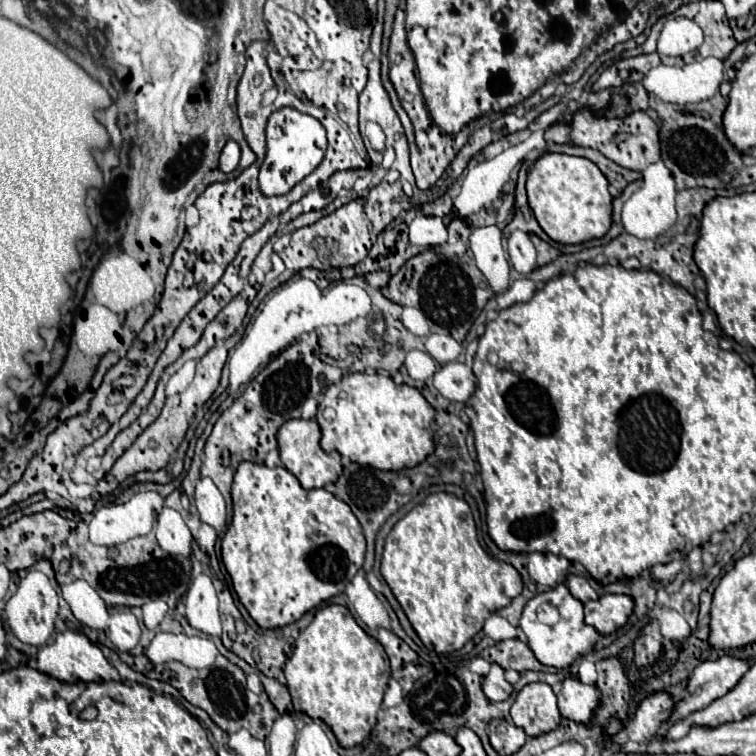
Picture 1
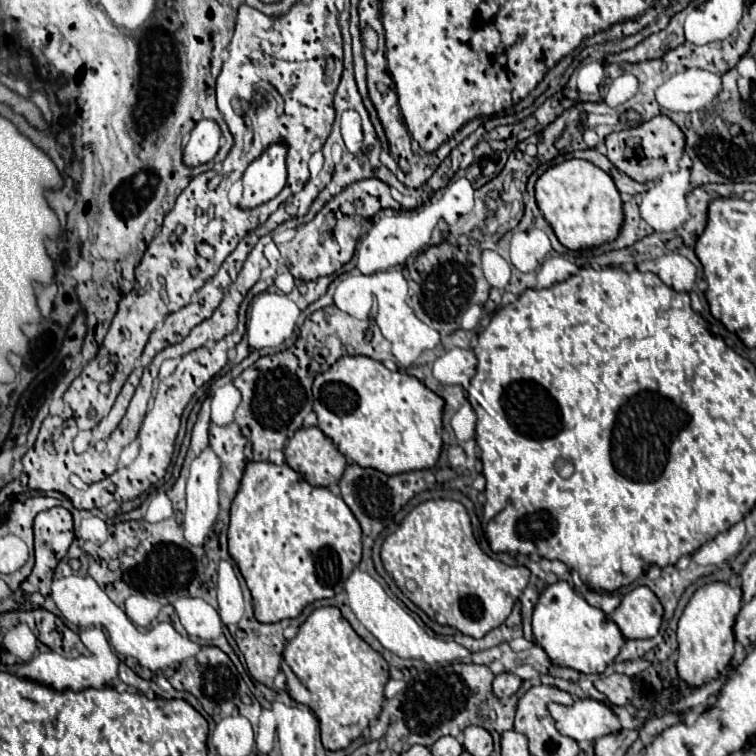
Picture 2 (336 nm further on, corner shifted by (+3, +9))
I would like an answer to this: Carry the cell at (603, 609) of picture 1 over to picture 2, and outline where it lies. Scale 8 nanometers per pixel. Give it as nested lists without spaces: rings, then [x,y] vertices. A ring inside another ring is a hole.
[[[636,587],[620,605],[606,615],[608,621],[616,623],[626,639],[648,639],[656,637],[662,623],[662,605],[648,587]]]

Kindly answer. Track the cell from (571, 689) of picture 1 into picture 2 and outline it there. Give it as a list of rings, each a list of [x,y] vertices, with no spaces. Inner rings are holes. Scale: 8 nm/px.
[[[578,699],[572,705],[550,703],[548,711],[556,721],[556,729],[576,741],[594,741],[606,733],[620,731],[618,717],[596,699]]]

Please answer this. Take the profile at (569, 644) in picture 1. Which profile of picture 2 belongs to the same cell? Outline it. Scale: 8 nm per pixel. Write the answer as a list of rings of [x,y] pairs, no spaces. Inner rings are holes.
[[[566,581],[548,585],[534,605],[532,611],[532,631],[536,643],[552,657],[558,667],[570,667],[582,673],[602,673],[608,663],[620,653],[624,637],[614,623],[606,623],[604,611],[586,603],[586,599],[576,593]]]

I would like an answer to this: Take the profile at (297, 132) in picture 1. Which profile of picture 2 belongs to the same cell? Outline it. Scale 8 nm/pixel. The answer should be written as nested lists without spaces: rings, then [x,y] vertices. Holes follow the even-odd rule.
[[[272,143],[258,159],[254,159],[242,181],[244,181],[244,195],[240,201],[242,209],[252,209],[274,199],[286,185],[286,143]]]

